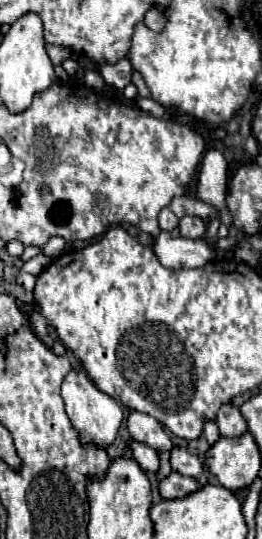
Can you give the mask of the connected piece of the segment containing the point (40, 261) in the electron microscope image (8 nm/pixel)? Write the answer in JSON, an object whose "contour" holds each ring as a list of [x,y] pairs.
{"contour":[[[41,252],[39,256],[35,256],[35,258],[31,258],[29,262],[25,262],[21,270],[27,272],[27,274],[33,274],[33,276],[39,276],[39,272],[43,272],[49,262],[51,262],[51,258],[47,258],[47,256]]]}

